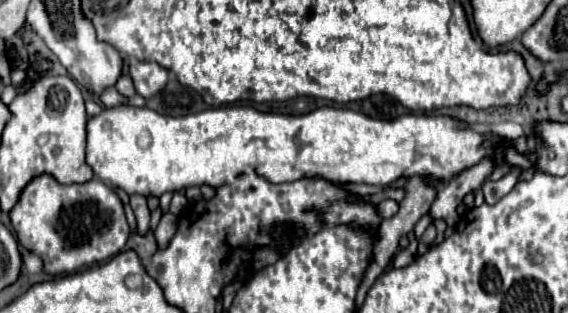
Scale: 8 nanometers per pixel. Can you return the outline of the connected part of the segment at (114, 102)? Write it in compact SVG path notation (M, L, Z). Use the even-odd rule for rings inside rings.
M115 87L107 88L104 91L104 94L100 96L100 102L102 102L102 104L107 108L125 104L126 100L126 97L120 95Z

